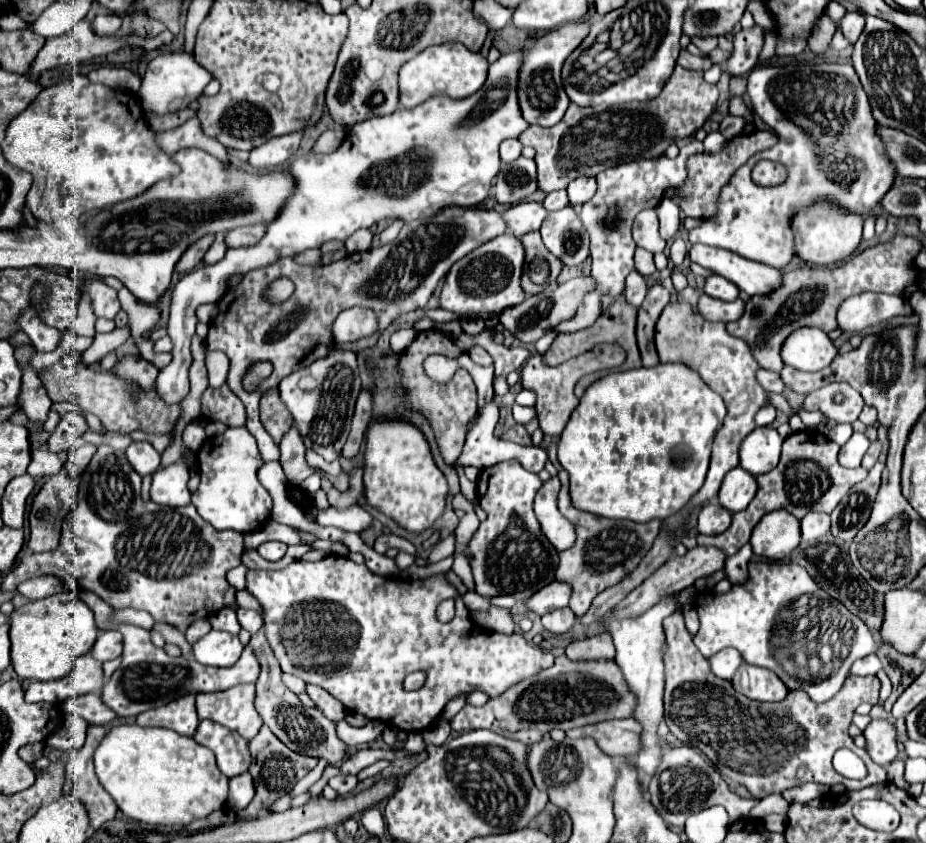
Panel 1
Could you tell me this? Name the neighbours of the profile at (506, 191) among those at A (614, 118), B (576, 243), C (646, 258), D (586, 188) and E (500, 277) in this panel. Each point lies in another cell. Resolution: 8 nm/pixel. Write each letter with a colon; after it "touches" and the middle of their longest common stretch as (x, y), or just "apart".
A: touches (536, 172)
B: apart
C: apart
D: apart
E: apart

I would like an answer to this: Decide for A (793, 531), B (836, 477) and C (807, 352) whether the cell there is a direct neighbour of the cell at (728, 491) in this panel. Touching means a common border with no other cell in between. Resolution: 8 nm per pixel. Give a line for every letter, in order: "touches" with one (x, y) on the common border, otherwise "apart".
A: apart
B: touches (752, 498)
C: apart

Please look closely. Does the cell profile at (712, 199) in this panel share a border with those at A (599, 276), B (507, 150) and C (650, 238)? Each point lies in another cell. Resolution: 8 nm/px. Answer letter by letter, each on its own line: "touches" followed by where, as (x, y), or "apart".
A: touches (687, 166)
B: apart
C: apart

